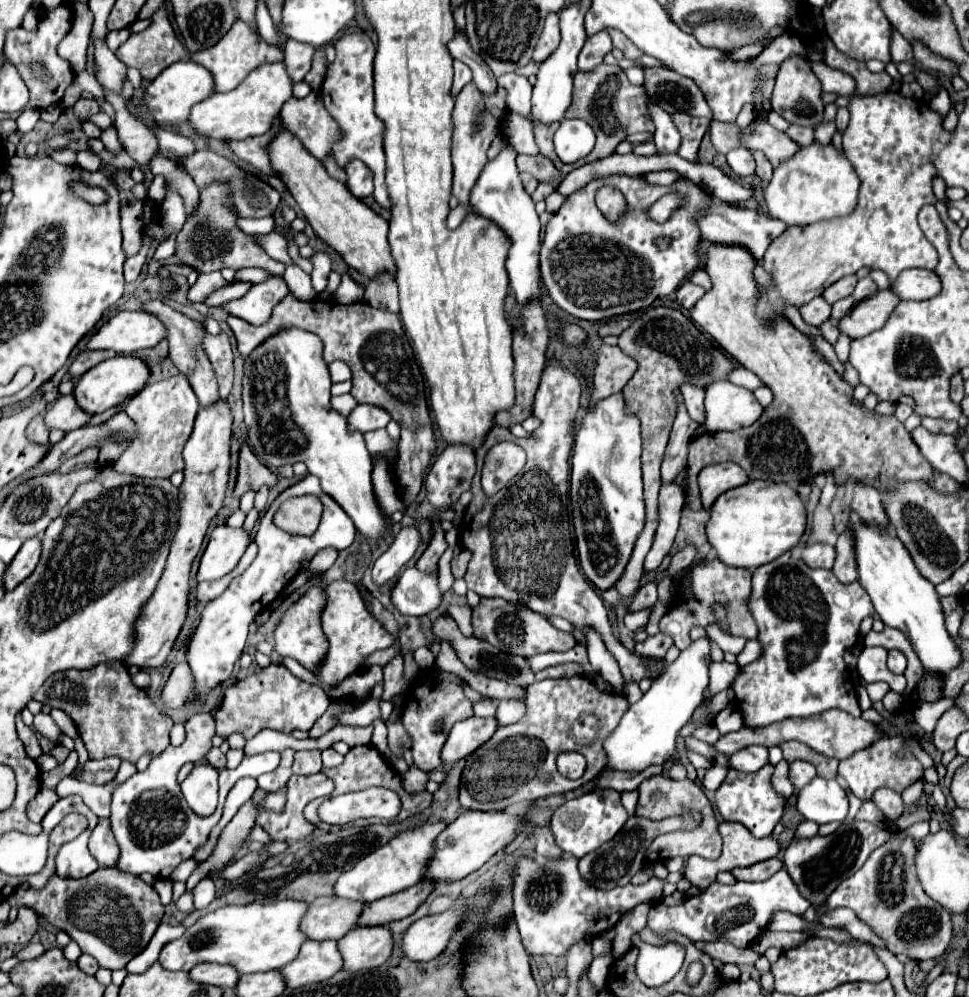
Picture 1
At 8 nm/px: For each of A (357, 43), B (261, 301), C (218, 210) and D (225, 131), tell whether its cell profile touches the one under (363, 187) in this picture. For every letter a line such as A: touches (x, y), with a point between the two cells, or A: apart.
A: touches (367, 168)
B: apart
C: apart
D: apart

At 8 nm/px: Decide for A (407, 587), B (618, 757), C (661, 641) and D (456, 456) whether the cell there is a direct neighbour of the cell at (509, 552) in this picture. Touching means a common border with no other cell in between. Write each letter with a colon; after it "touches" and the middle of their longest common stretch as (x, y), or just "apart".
A: apart
B: touches (661, 673)
C: touches (647, 655)
D: touches (471, 481)

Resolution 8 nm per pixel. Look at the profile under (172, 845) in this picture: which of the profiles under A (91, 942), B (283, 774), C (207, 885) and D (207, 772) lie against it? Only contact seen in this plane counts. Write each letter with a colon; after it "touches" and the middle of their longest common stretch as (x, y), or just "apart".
A: touches (126, 872)
B: touches (274, 768)
C: apart
D: touches (191, 807)

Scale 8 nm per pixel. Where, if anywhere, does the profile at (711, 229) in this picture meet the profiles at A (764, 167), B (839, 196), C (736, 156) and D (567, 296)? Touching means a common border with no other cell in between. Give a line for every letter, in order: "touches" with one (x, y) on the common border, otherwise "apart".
A: apart
B: touches (775, 218)
C: apart
D: touches (704, 216)

